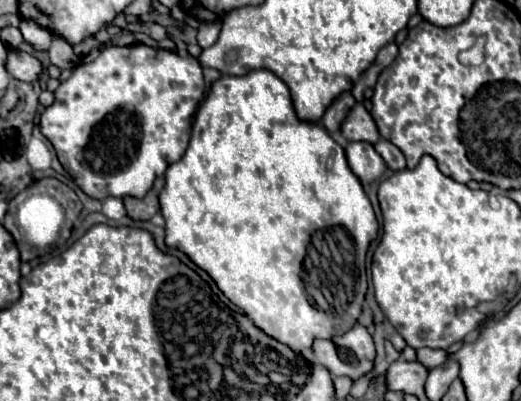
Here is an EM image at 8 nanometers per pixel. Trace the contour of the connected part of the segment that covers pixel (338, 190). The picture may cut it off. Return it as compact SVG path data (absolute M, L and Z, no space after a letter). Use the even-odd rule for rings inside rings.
M251 71L243 77L221 77L217 83L213 83L213 89L203 103L199 111L199 119L193 125L191 141L185 151L185 155L169 165L165 175L165 187L159 195L161 201L161 213L165 217L165 245L171 249L177 249L185 253L197 267L209 273L209 277L217 283L217 287L223 291L223 295L241 307L245 315L259 327L265 335L271 335L279 343L287 343L295 353L311 351L311 343L315 339L333 339L335 335L343 335L349 331L355 323L359 323L359 315L363 311L363 301L367 293L367 273L365 273L365 253L369 251L371 241L377 237L379 223L375 219L373 207L369 203L369 197L365 195L359 179L351 173L345 151L341 145L333 141L333 137L317 123L305 123L295 115L291 95L287 85L273 75L271 71ZM281 185L287 185L285 191L281 191ZM313 237L321 237L323 249L319 249L319 241Z

